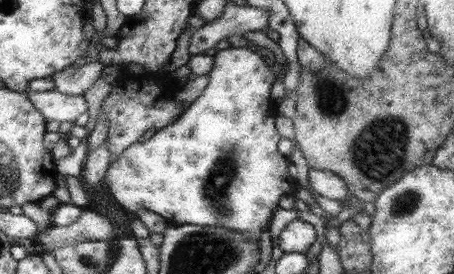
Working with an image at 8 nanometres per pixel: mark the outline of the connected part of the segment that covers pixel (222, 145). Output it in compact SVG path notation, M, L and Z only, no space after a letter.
M222 49L215 51L213 54L213 68L208 72L208 83L205 85L203 92L189 105L176 120L171 124L167 124L162 130L154 131L153 136L144 142L137 142L121 152L113 162L107 166L107 170L103 176L105 186L109 190L109 194L113 200L123 208L124 212L133 214L139 209L147 209L173 225L195 225L195 226L221 226L227 230L235 230L239 234L245 234L251 238L251 242L259 242L261 232L269 225L271 215L274 210L279 208L277 202L281 196L289 194L289 188L295 184L293 178L287 174L287 160L277 152L277 140L280 133L273 128L273 120L276 120L275 108L271 108L269 102L269 90L271 90L271 82L273 75L271 70L267 70L268 65L263 62L263 57L258 54L229 54L231 49Z

